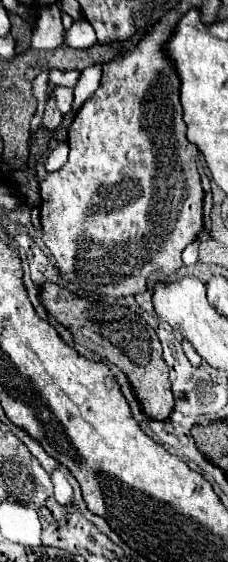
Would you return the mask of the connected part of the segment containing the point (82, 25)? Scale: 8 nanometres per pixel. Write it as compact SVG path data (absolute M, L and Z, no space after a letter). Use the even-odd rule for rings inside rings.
M80 18L66 30L64 44L73 49L87 49L96 44L94 28L88 24L86 18Z

